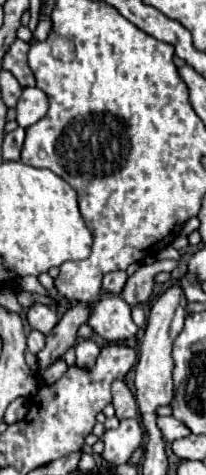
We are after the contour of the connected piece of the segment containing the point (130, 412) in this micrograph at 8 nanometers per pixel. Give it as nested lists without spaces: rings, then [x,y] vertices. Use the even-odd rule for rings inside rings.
[[[113,381],[111,385],[113,391],[113,407],[117,411],[119,419],[125,417],[137,417],[137,403],[131,393],[131,389],[125,385],[125,381]]]

